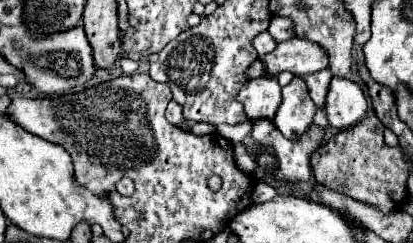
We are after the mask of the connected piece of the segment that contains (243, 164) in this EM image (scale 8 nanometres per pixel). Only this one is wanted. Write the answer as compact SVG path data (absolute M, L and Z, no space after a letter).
M243 143L234 144L233 148L234 159L237 166L246 173L253 173L256 168L256 162L248 154Z

